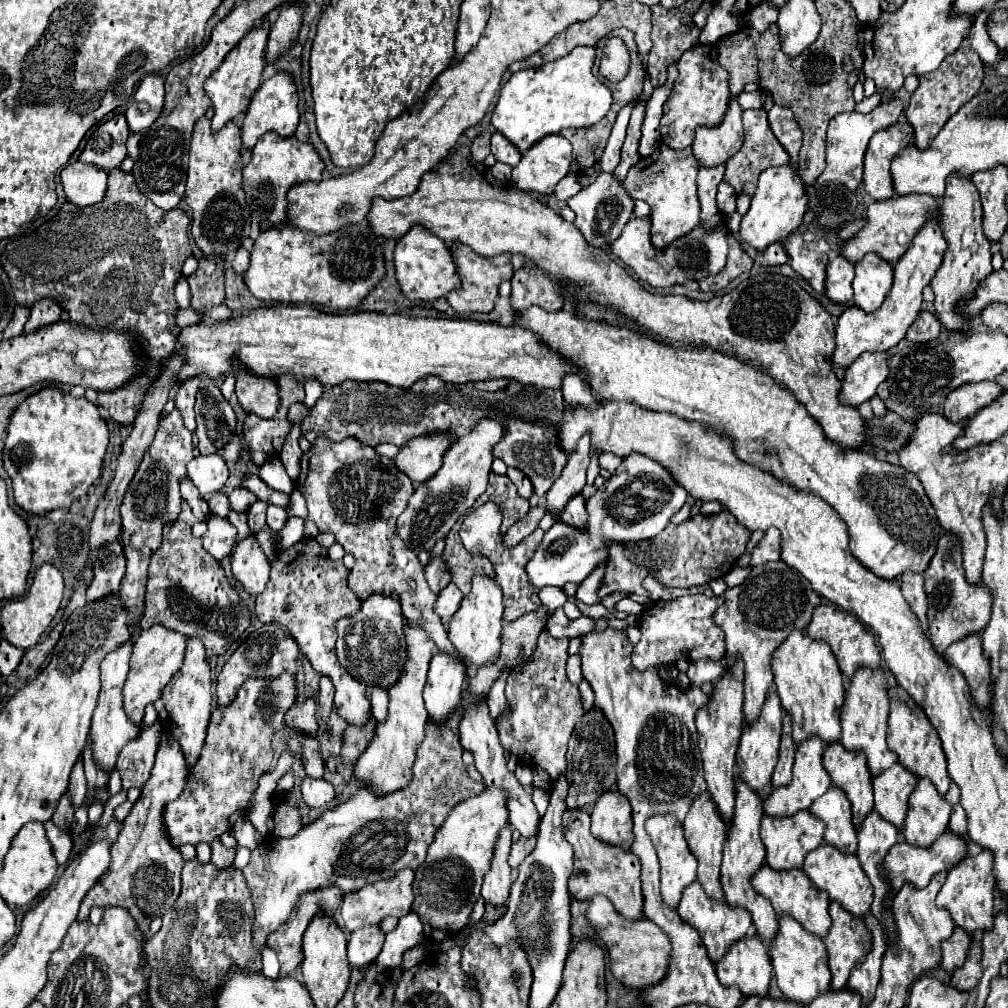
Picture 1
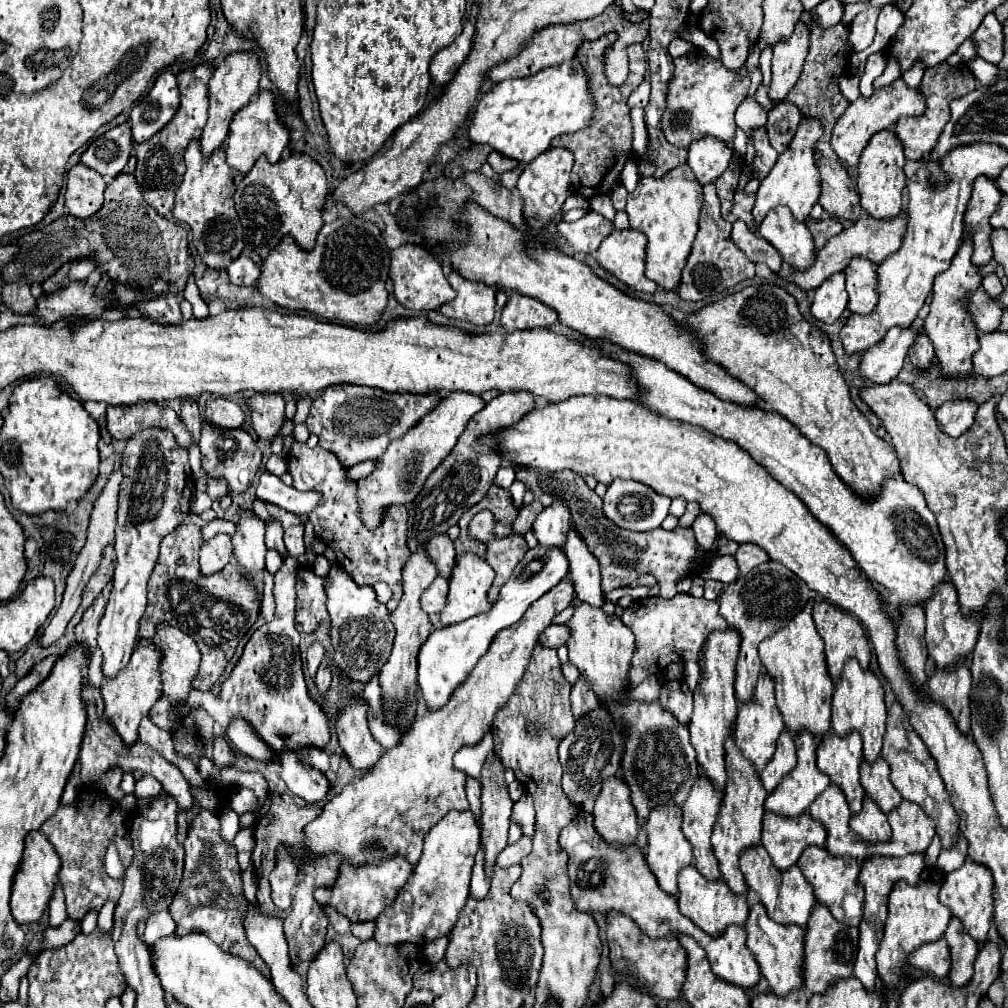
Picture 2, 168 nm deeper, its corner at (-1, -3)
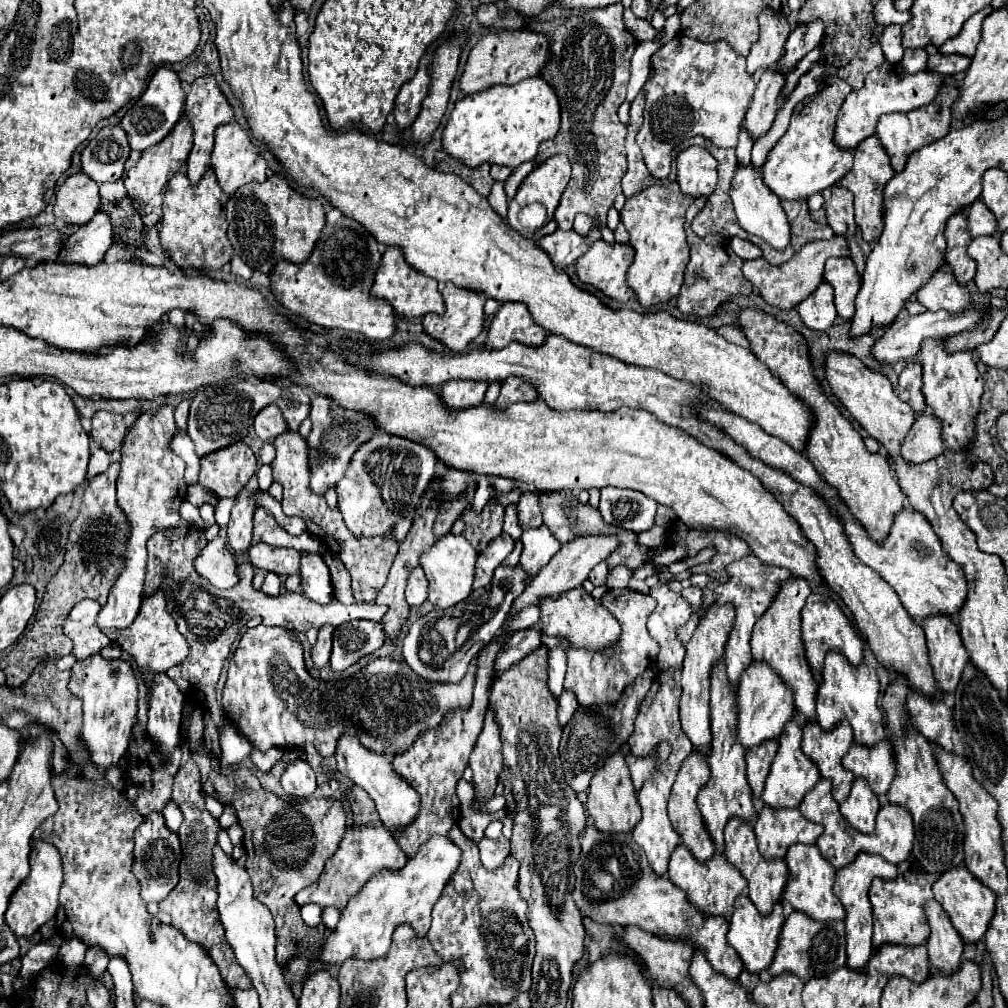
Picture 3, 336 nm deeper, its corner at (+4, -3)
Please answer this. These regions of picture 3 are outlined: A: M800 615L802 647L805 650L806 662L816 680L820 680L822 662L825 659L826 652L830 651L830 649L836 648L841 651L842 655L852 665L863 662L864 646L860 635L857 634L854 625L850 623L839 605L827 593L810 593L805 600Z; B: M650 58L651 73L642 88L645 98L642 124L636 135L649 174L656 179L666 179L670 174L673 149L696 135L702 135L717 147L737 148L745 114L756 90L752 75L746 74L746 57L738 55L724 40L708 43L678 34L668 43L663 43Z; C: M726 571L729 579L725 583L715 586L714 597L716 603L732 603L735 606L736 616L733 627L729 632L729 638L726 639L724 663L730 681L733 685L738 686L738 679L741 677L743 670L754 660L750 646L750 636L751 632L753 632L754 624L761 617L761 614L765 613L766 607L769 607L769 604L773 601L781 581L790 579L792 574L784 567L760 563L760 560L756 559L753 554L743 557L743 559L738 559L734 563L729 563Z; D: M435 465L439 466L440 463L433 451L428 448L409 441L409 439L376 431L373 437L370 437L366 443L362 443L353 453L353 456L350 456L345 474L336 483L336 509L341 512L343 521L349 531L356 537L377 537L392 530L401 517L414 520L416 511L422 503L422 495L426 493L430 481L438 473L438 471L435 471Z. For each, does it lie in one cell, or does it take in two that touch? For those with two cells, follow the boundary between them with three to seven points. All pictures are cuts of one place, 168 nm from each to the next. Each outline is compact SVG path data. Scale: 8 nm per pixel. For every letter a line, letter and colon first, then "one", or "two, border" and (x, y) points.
A: one
B: one
C: one
D: one

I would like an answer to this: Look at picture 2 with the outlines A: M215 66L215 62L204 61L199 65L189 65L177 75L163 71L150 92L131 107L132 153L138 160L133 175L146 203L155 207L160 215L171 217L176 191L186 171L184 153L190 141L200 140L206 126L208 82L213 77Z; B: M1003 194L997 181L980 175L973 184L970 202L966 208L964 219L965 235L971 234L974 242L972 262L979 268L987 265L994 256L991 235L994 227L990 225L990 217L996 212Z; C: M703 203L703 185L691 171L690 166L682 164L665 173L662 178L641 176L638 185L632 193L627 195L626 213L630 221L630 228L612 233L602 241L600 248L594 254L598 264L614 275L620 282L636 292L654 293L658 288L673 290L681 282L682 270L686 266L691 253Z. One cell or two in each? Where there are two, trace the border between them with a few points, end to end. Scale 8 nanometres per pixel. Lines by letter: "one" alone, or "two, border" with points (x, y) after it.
A: two, border (175, 75), (179, 102), (172, 117), (149, 138), (142, 142), (133, 142)
B: one
C: two, border (630, 228), (640, 230), (647, 239), (644, 271), (659, 287)

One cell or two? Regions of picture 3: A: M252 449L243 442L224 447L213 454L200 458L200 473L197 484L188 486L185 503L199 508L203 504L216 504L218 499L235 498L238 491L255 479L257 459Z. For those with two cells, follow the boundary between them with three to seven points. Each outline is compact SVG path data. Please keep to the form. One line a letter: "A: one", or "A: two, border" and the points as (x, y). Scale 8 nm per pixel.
A: two, border (197, 482), (203, 487), (208, 488), (218, 498)

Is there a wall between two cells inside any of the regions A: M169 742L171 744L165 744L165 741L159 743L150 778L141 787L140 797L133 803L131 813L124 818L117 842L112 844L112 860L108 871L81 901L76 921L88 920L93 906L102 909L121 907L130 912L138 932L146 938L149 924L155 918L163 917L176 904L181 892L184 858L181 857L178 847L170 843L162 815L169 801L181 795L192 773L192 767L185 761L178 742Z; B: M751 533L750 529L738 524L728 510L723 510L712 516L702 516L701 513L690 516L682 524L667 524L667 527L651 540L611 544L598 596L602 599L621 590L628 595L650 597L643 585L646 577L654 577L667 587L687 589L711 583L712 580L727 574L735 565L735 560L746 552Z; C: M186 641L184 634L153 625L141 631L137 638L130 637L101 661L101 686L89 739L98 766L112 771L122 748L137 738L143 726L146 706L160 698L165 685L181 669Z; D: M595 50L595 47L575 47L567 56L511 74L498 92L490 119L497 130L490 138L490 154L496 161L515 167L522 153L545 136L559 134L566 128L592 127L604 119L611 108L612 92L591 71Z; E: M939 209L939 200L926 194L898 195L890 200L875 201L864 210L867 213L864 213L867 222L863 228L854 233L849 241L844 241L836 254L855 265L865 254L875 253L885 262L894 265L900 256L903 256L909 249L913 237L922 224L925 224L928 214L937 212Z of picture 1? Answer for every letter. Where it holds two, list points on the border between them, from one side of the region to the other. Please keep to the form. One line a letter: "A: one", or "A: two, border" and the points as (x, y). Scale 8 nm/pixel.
A: one
B: one
C: two, border (135, 638), (121, 692), (126, 715), (141, 726)
D: two, border (497, 132), (501, 133), (521, 153)
E: one

